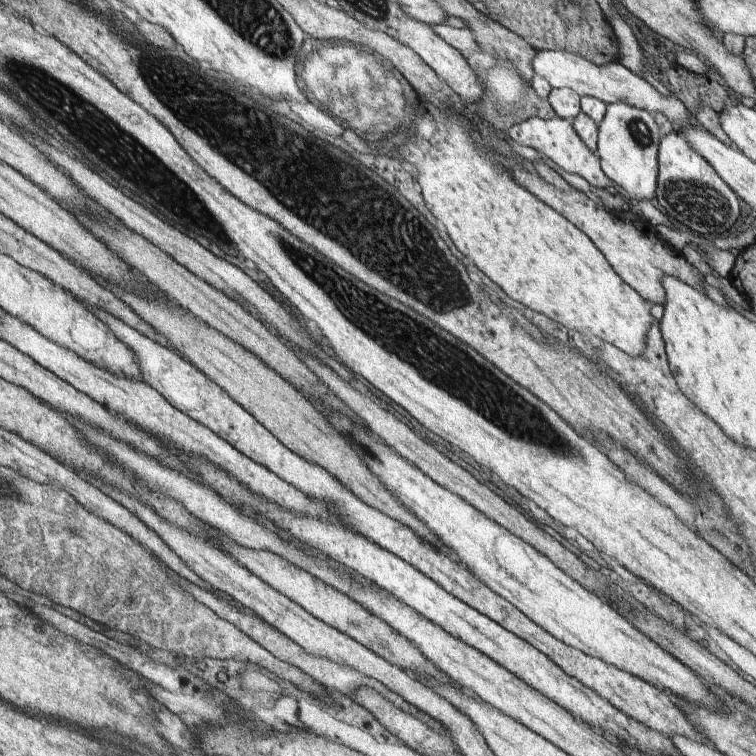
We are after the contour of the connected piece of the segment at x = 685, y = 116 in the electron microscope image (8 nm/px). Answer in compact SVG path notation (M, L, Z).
M543 49L536 52L536 56L532 60L532 68L536 76L542 76L548 80L552 89L566 87L574 90L574 93L577 93L581 98L584 96L594 97L607 106L611 103L622 102L646 110L653 115L660 113L672 123L674 128L697 125L696 119L674 94L662 96L654 86L647 82L646 78L640 78L640 76L632 73L619 61L598 66L566 50Z

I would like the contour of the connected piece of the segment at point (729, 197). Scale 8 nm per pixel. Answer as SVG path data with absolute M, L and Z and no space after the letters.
M676 129L662 137L659 143L657 184L658 208L680 228L690 233L696 231L703 236L729 232L740 216L740 198L722 181L712 166L688 146L686 136Z

